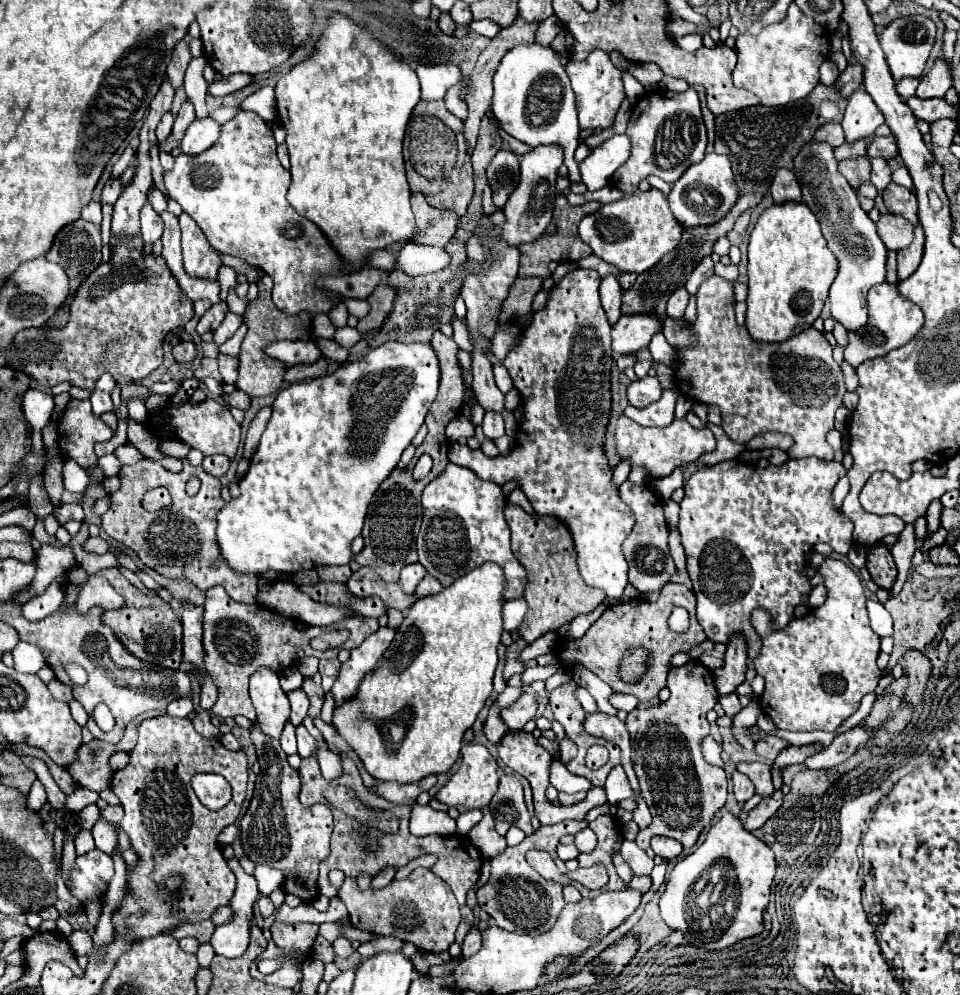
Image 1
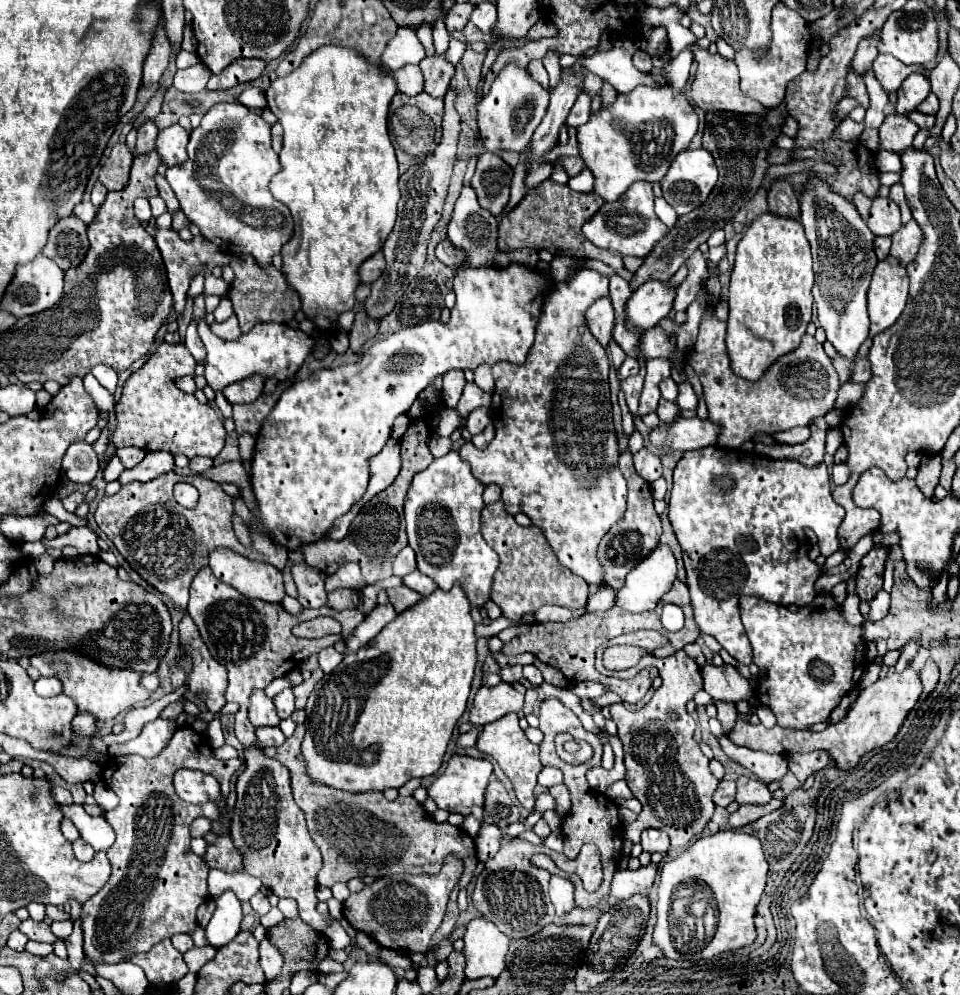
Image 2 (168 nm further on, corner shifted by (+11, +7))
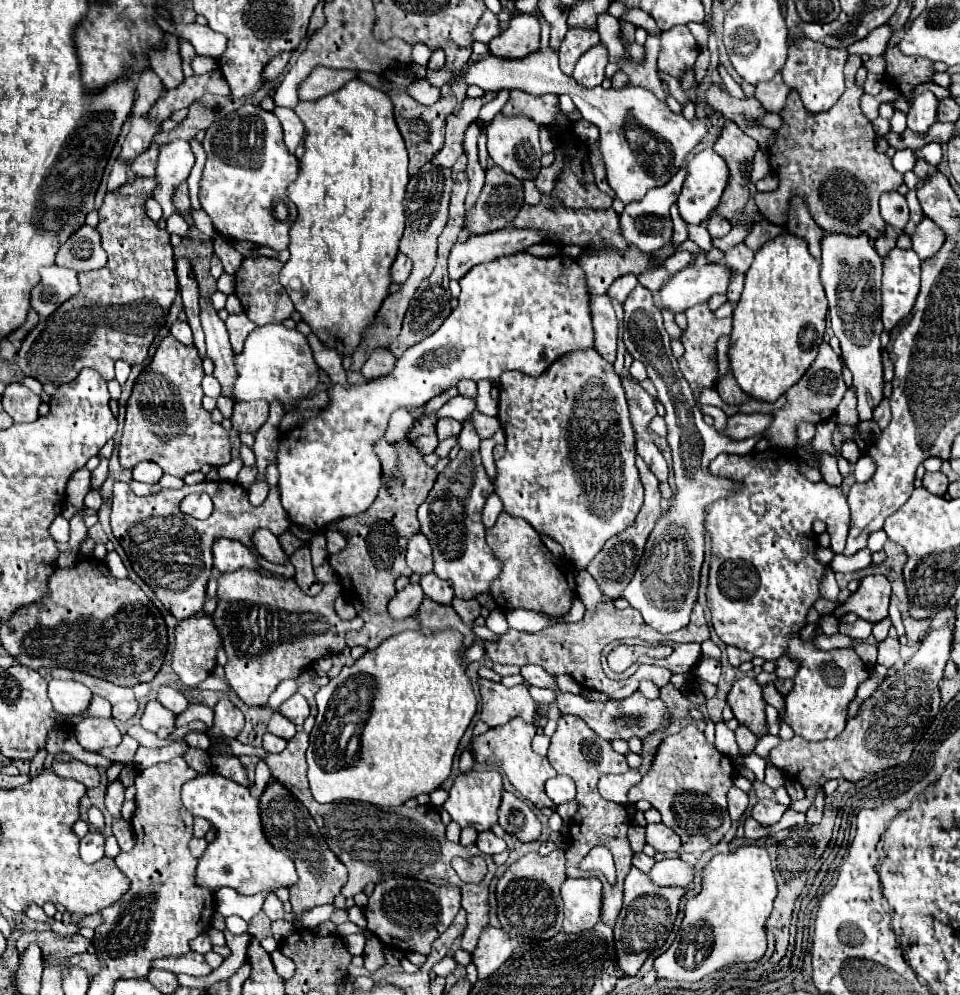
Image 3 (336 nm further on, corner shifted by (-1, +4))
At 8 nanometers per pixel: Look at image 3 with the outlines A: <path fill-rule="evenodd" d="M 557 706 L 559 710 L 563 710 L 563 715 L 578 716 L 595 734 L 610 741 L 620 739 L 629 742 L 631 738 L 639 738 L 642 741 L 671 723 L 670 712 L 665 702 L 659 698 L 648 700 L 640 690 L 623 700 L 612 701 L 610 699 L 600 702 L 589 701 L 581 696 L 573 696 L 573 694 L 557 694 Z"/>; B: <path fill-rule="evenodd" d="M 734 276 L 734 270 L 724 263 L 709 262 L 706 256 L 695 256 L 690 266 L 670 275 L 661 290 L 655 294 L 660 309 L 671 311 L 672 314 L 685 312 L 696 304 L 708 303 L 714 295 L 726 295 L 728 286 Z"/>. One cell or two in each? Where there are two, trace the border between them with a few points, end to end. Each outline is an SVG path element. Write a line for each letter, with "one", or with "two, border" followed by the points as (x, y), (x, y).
A: one
B: one

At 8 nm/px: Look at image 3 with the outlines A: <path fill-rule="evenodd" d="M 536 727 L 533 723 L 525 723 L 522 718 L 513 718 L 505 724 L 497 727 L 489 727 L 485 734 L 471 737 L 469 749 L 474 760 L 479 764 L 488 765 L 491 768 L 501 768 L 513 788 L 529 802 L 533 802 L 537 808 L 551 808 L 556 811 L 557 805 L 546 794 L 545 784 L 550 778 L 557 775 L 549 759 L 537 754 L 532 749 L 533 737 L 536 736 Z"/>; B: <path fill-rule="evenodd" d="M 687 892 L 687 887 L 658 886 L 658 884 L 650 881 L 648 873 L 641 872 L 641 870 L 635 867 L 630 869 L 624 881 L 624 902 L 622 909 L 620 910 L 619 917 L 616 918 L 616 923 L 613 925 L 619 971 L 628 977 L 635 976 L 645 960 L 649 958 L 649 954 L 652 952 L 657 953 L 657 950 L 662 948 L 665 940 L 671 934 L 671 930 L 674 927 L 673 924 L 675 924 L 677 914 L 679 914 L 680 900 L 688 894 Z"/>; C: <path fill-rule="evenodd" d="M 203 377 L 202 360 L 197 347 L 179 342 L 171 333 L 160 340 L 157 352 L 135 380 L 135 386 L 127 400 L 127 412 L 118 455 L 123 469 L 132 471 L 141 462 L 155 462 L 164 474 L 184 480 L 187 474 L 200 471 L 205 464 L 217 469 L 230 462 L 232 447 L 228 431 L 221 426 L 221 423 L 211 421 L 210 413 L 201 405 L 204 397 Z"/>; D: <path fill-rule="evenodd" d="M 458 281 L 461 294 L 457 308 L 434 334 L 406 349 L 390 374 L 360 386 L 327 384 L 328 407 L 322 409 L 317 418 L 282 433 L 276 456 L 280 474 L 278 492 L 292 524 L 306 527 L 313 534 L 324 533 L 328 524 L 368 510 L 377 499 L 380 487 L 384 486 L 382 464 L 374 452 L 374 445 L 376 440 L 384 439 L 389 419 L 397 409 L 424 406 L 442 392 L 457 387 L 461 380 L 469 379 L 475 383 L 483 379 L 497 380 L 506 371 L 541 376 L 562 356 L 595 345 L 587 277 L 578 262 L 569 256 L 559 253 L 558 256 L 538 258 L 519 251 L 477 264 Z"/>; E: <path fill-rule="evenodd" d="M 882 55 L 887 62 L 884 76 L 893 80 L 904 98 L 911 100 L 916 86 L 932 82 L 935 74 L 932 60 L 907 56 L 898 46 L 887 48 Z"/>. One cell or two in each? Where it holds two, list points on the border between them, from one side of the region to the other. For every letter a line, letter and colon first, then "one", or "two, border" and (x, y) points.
A: one
B: one
C: one
D: one
E: one

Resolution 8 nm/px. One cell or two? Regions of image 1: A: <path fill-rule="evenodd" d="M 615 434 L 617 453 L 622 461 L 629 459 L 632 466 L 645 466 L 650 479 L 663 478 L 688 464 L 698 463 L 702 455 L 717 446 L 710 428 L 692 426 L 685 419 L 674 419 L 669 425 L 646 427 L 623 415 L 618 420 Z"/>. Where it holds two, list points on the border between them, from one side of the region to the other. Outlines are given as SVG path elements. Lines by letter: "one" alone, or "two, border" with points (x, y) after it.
A: one

